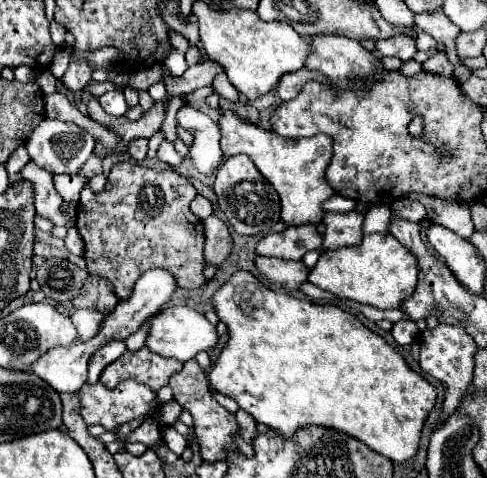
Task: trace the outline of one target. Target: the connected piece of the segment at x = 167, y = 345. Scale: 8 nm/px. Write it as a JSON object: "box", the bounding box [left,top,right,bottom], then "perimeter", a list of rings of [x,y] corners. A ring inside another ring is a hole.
{"box":[146,307,218,363],"perimeter":[[[166,307],[152,317],[152,329],[146,345],[162,357],[172,357],[180,363],[186,363],[188,359],[194,359],[200,351],[214,349],[218,345],[218,333],[216,327],[198,311],[192,311],[188,307]]]}

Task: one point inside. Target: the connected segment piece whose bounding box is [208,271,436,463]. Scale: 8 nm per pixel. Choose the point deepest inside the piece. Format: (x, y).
(291, 364)

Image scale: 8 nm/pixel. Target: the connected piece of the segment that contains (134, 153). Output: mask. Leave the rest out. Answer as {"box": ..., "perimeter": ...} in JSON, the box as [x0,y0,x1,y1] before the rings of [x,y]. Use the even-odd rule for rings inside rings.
{"box":[128,139,148,161],"perimeter":[[[132,139],[128,143],[128,155],[134,159],[134,161],[142,161],[148,153],[148,141],[146,139]]]}

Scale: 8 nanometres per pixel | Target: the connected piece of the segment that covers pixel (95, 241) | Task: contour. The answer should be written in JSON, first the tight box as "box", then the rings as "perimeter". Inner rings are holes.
{"box":[76,161,206,299],"perimeter":[[[132,161],[116,163],[108,175],[108,183],[102,193],[94,193],[88,185],[82,189],[80,203],[78,203],[78,219],[76,227],[86,243],[86,267],[90,275],[98,275],[108,279],[116,295],[120,299],[128,299],[132,295],[134,283],[142,275],[142,271],[164,267],[166,271],[172,271],[178,279],[178,287],[186,289],[198,289],[206,283],[202,269],[204,269],[204,229],[202,221],[196,219],[190,211],[190,201],[196,197],[196,187],[176,171],[154,171],[148,167],[142,167]]]}

